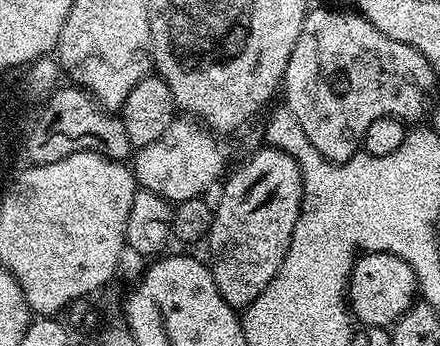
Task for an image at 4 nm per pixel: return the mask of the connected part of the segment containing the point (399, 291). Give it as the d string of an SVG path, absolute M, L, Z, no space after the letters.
M371 249L360 254L345 288L349 311L362 326L390 328L407 312L417 299L417 284L413 269L391 249Z

